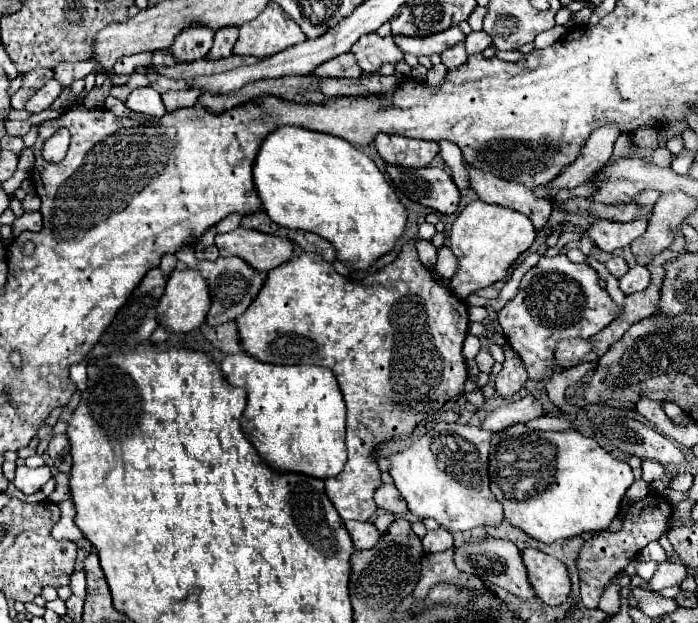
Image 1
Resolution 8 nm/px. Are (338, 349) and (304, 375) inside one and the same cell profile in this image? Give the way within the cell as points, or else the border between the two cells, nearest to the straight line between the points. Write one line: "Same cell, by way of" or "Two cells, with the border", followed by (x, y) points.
Two cells, with the border (241, 351), (266, 364), (316, 365), (329, 368), (342, 391), (347, 408), (346, 443)

